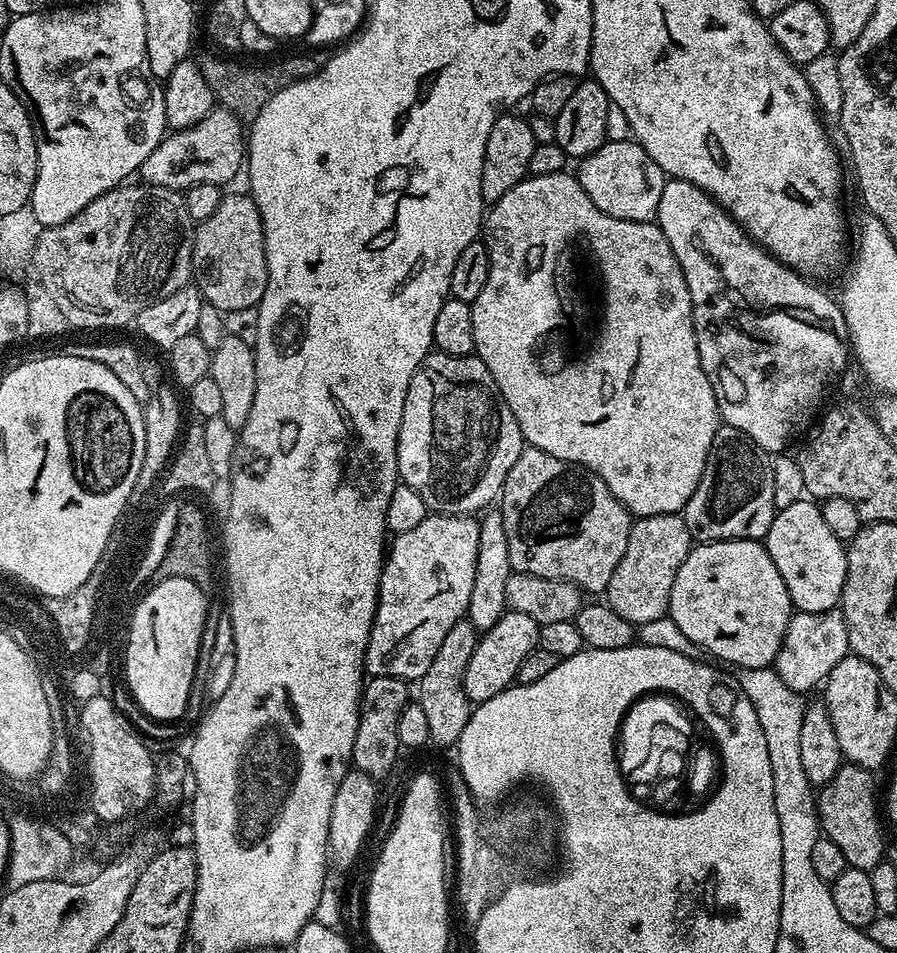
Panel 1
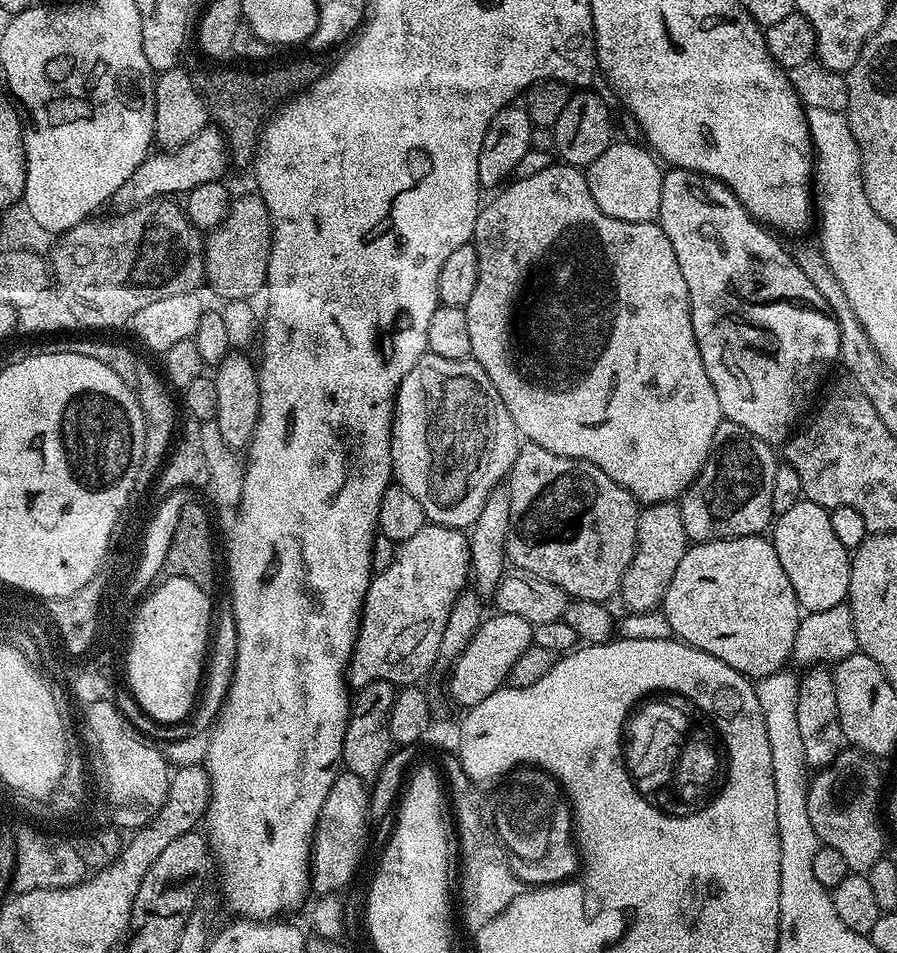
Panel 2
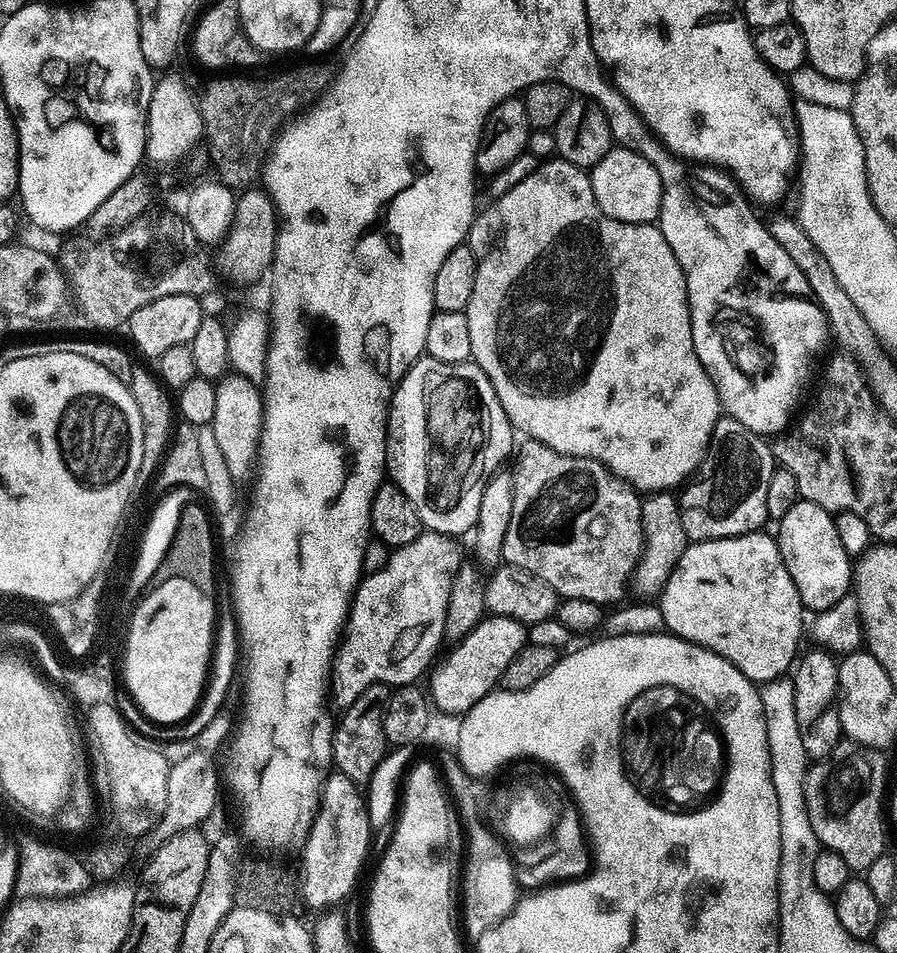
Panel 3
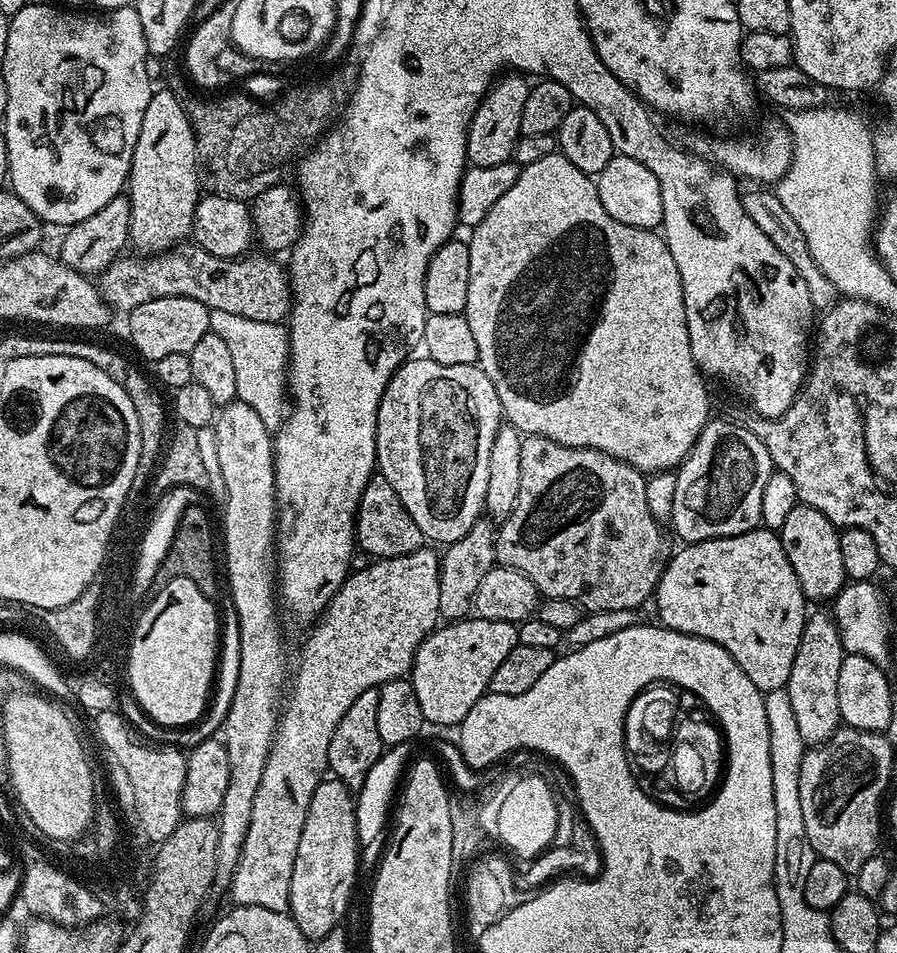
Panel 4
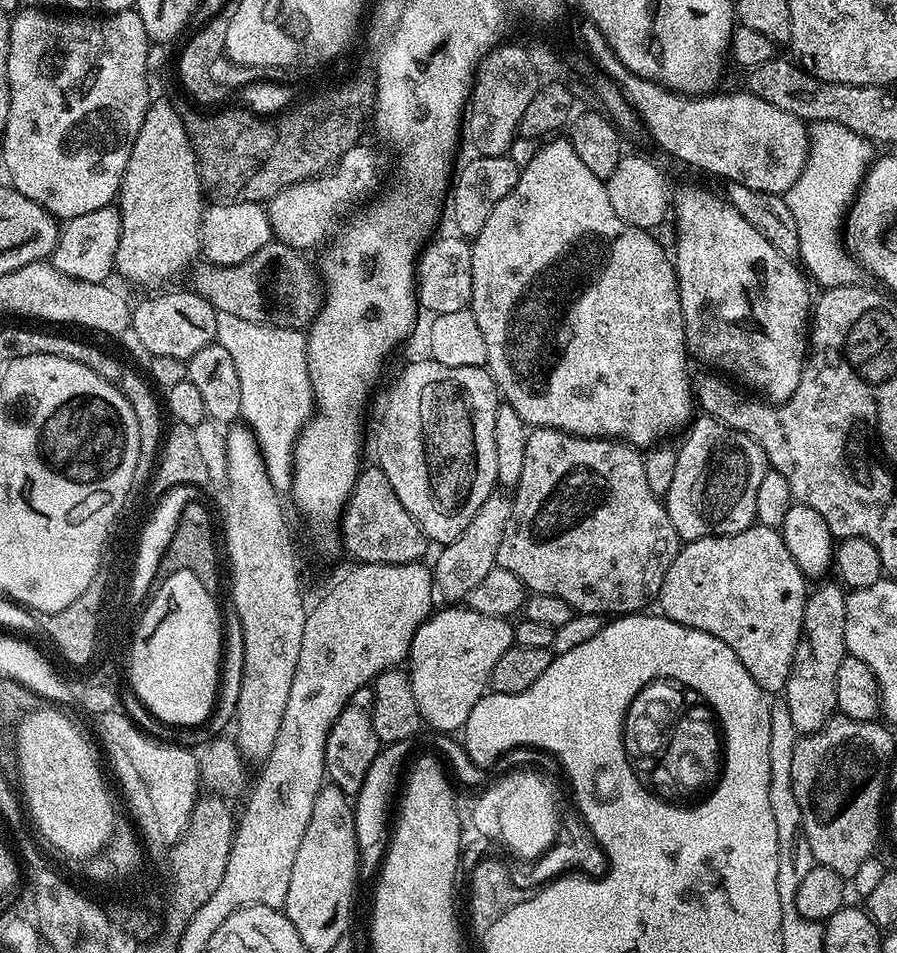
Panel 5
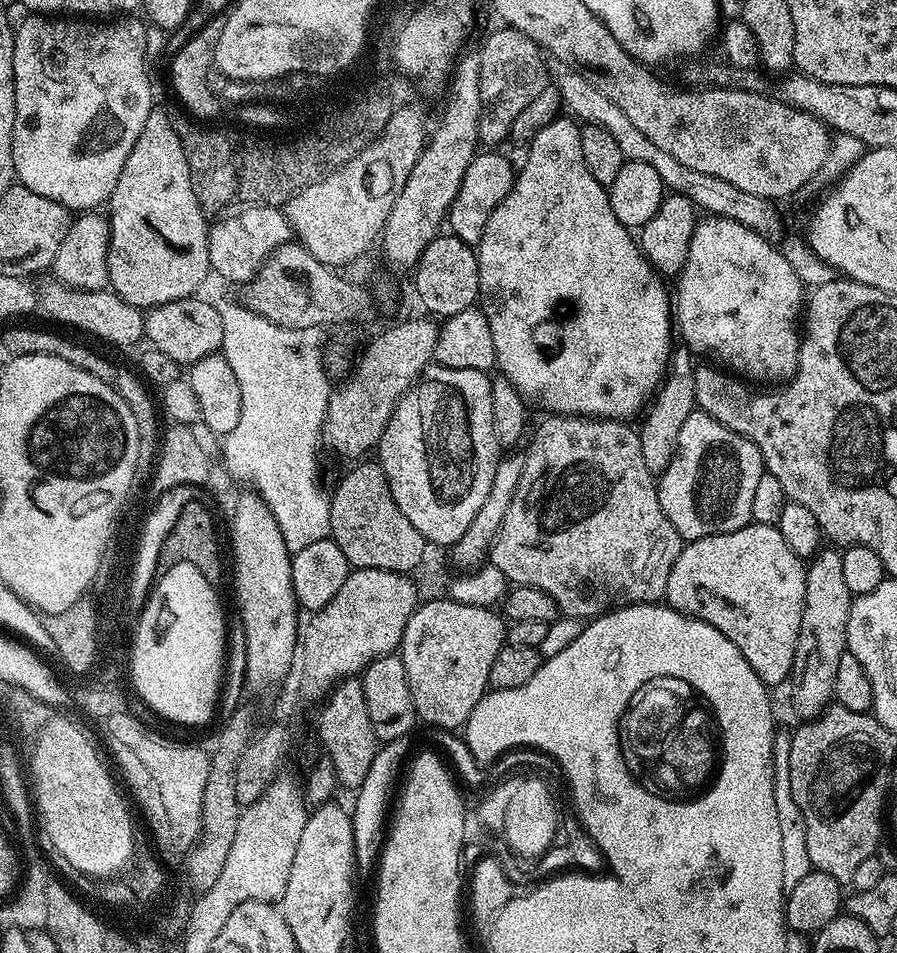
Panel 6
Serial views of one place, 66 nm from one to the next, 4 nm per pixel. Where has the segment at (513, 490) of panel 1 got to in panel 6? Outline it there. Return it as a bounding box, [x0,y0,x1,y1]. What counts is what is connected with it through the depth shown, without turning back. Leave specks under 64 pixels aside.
[490,415,682,618]

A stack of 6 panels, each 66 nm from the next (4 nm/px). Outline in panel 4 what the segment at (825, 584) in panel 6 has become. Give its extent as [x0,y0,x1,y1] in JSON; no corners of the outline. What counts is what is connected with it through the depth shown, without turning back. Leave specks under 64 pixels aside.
[786,611,845,746]

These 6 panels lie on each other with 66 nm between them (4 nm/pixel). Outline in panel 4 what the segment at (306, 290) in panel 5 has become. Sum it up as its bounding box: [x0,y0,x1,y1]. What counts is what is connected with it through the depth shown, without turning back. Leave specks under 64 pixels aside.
[98,242,292,324]

